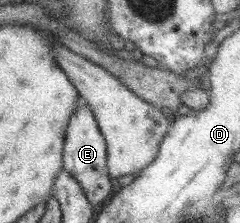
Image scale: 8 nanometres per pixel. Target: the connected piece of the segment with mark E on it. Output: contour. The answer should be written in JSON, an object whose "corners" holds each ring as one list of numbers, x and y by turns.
{"corners":[[80,98,80,105,69,122,66,144,64,149,64,169,81,182,87,192,91,204,101,205,113,191,113,181,108,167,108,141,101,132,99,121,93,114,93,109,87,100]]}

